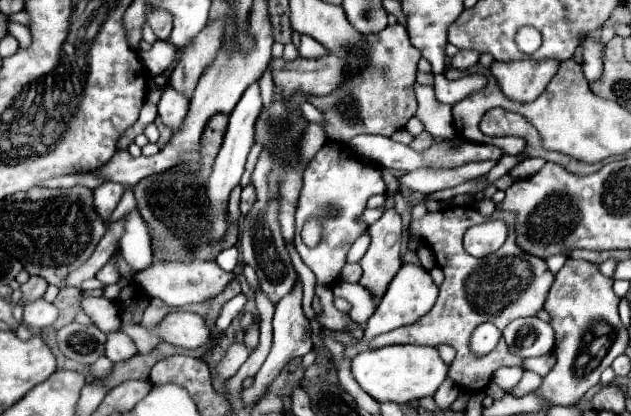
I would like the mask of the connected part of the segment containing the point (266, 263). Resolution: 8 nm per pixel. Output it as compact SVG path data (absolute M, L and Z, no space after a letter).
M260 153L256 169L252 173L252 185L256 189L256 203L240 221L240 253L246 265L256 269L260 287L270 297L272 303L278 303L286 293L292 291L298 275L292 267L286 243L282 241L282 231L278 225L278 177L282 177L282 165L270 157L270 153Z

